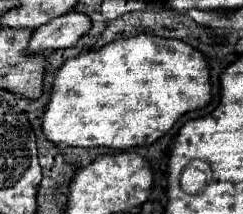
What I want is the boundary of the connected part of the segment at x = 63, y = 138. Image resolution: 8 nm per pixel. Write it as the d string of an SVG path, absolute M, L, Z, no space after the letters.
M137 35L113 41L97 51L81 53L55 73L49 103L43 109L41 123L45 137L63 147L113 147L129 149L151 145L165 135L173 123L187 111L201 109L211 99L209 67L203 55L179 39L163 39L151 35Z

